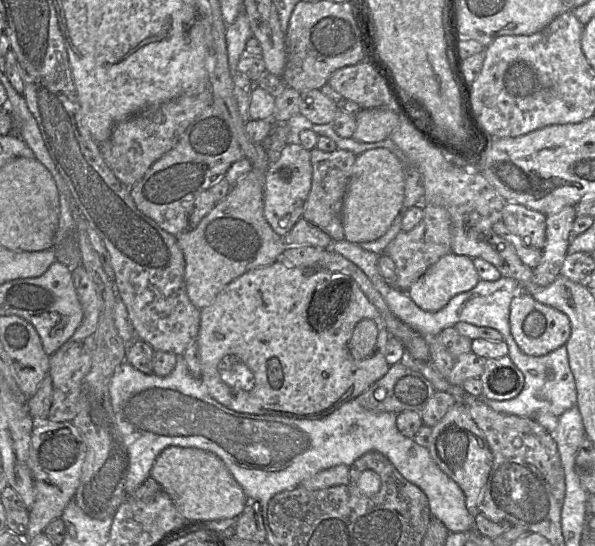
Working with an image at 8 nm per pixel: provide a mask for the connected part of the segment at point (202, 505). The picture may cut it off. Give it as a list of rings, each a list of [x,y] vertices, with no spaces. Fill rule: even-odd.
[[[169,446],[155,459],[150,475],[171,498],[179,513],[200,525],[205,525],[204,521],[238,517],[247,502],[242,487],[223,461],[206,450]]]

